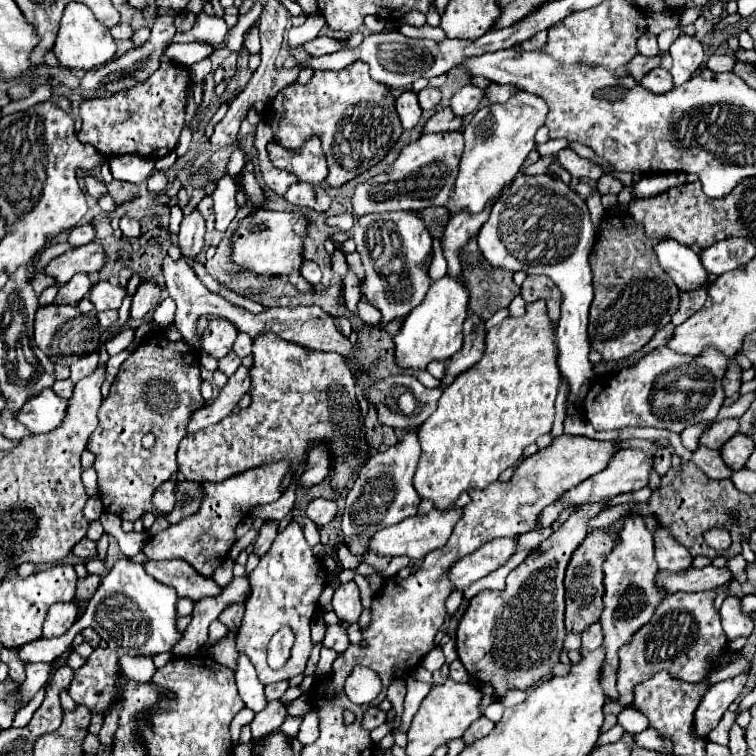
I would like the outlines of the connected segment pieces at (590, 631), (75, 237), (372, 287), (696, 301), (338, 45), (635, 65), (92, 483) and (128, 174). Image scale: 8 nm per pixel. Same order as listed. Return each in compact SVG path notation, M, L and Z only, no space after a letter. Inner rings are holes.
M599 622L593 624L593 626L589 626L589 628L585 628L585 632L581 632L581 636L583 636L581 650L589 650L589 652L597 650L601 646L601 642L603 642L603 632L601 632Z
M89 224L75 226L75 228L71 228L67 242L71 246L83 246L83 244L89 244L93 240L93 236L95 236L95 232L93 232L93 228Z
M413 210L369 214L357 218L351 232L365 268L365 296L381 310L383 320L405 318L423 300L431 282L427 270L423 270L423 260L431 250L431 236L425 222Z
M709 284L697 288L697 290L679 292L679 310L673 314L671 322L677 326L677 324L685 322L689 316L693 316L697 310L701 310L707 300L707 290L709 290Z
M323 36L323 38L315 38L307 44L303 44L305 50L311 54L311 56L321 56L321 54L329 54L329 52L337 52L337 50L343 50L347 48L347 40L345 38L329 38L329 36Z
M637 54L637 56L629 62L629 72L631 72L631 76L639 82L649 70L653 70L653 68L657 68L657 66L661 66L659 56L643 56L643 54Z
M93 466L87 468L87 470L84 470L81 476L87 496L92 497L97 494L97 474Z
M117 156L111 158L111 174L117 180L139 184L149 178L155 168L153 160L141 160L141 156Z

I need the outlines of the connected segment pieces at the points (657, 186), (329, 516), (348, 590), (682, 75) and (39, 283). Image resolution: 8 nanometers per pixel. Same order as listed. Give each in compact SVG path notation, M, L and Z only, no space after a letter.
M669 172L669 174L657 174L657 176L643 176L633 188L631 188L631 200L635 198L651 198L659 196L661 192L681 186L687 182L687 174L683 172Z
M315 498L307 504L305 508L307 516L317 524L317 526L325 526L327 522L331 522L337 514L337 504L333 500L325 500L325 498Z
M355 582L341 584L333 594L333 610L343 622L357 622L363 610L359 600L359 586Z
M683 34L671 44L669 52L673 58L673 68L671 68L673 84L679 86L689 78L693 78L693 74L699 70L703 62L703 48L693 36Z
M43 268L41 271L39 271L33 278L32 286L33 289L37 295L37 297L40 297L42 292L49 286L54 284L53 278L45 274L45 269Z

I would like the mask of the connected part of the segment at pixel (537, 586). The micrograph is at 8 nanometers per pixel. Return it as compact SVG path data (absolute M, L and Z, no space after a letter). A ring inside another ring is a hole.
M605 502L585 504L585 506L581 506L579 512L571 514L569 520L557 532L553 532L547 540L543 540L539 544L539 550L529 554L515 570L509 572L505 590L483 590L471 598L463 618L459 620L457 654L473 678L493 686L497 698L503 698L509 690L529 690L539 680L543 680L543 678L547 680L553 676L551 672L553 672L553 666L559 664L559 654L563 650L563 640L567 634L565 622L563 622L563 612L565 612L563 576L565 576L565 568L569 562L569 556L573 554L573 548L577 548L577 544L581 544L581 540L589 532L585 522L589 518L597 516L603 510L603 506L605 506Z

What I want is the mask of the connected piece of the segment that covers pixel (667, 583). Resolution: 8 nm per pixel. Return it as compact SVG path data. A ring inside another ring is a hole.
M705 566L705 568L689 568L685 576L673 576L669 572L659 572L657 582L667 588L669 594L683 590L683 592L701 592L701 590L717 590L717 588L729 588L733 584L733 572L725 568Z

